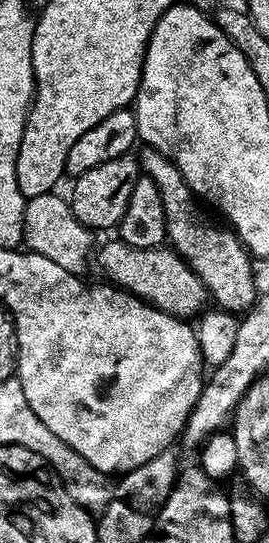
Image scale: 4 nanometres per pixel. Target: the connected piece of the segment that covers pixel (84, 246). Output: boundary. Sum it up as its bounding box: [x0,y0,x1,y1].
[23,191,95,275]

